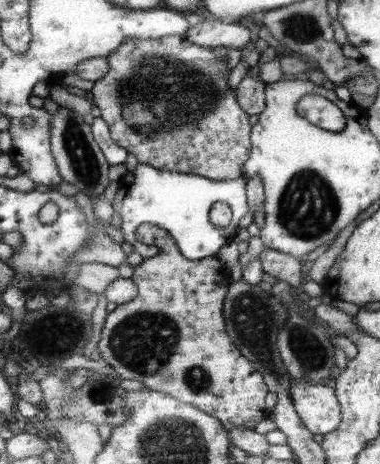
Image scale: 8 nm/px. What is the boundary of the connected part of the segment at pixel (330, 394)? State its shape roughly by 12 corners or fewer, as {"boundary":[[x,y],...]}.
{"boundary":[[291,377],[291,403],[313,435],[331,435],[343,415],[335,389]]}

